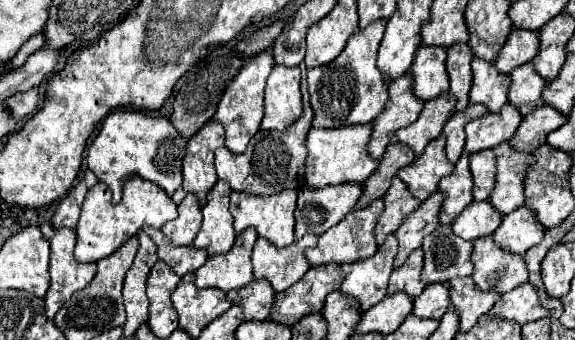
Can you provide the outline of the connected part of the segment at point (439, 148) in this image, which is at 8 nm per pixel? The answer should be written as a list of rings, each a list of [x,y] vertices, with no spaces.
[[[439,135],[433,139],[421,157],[399,171],[399,179],[407,185],[411,195],[417,195],[419,201],[425,201],[433,191],[437,191],[437,183],[441,177],[453,171],[453,163],[445,157],[445,137]]]

